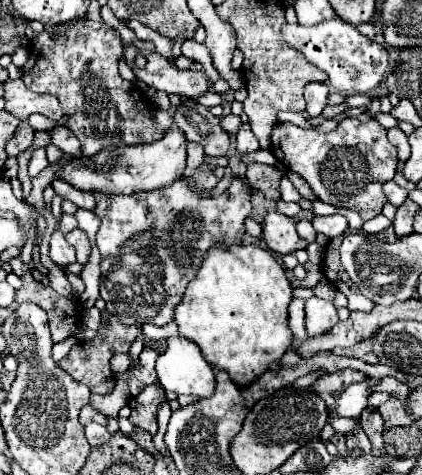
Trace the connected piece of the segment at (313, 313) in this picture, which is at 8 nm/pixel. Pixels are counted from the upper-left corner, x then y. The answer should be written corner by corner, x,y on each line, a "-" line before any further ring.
311,297
305,301
305,325
309,335
321,335
337,323
337,309
331,301

